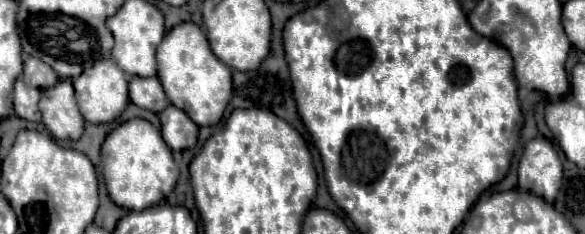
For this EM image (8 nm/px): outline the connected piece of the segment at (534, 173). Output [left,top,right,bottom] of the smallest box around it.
[518,137,562,203]

